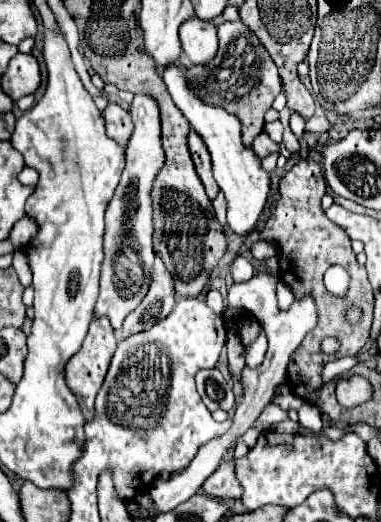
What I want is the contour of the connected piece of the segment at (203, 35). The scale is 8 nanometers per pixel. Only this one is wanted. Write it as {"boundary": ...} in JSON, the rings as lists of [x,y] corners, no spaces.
{"boundary":[[[197,17],[189,19],[181,25],[179,37],[181,37],[181,47],[183,47],[185,57],[195,65],[209,63],[219,49],[217,27],[209,21],[201,21]]]}

